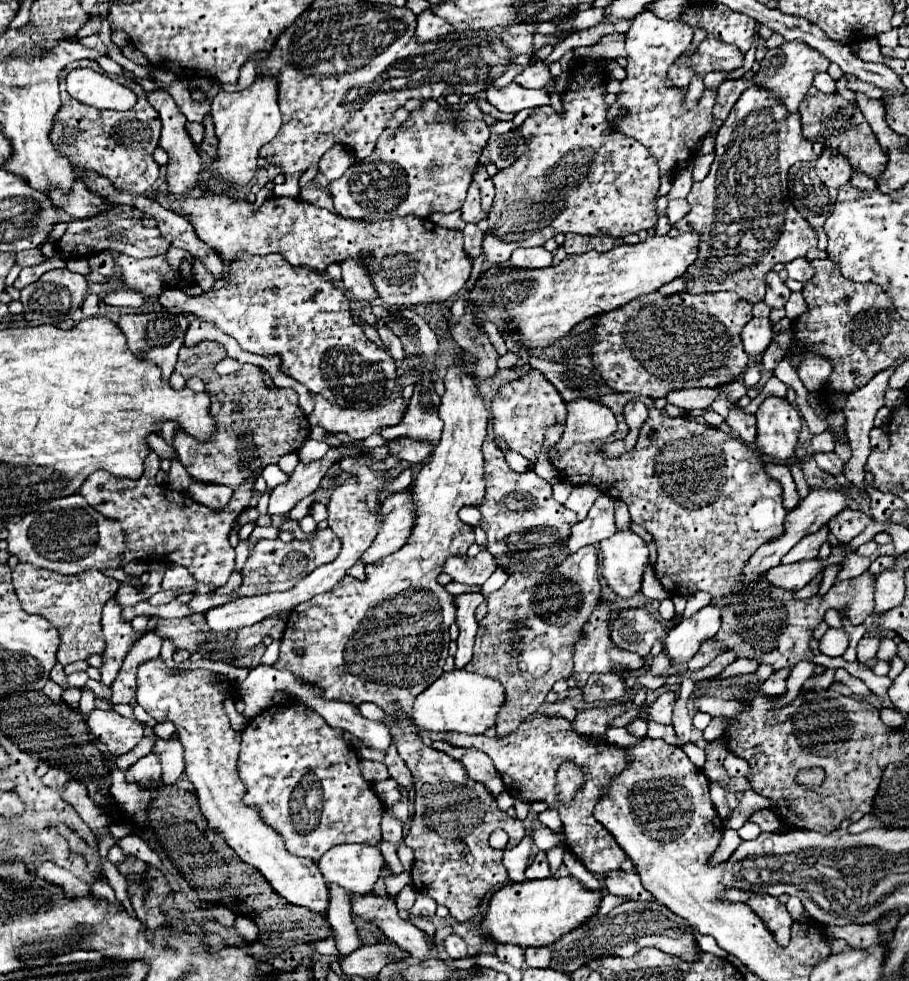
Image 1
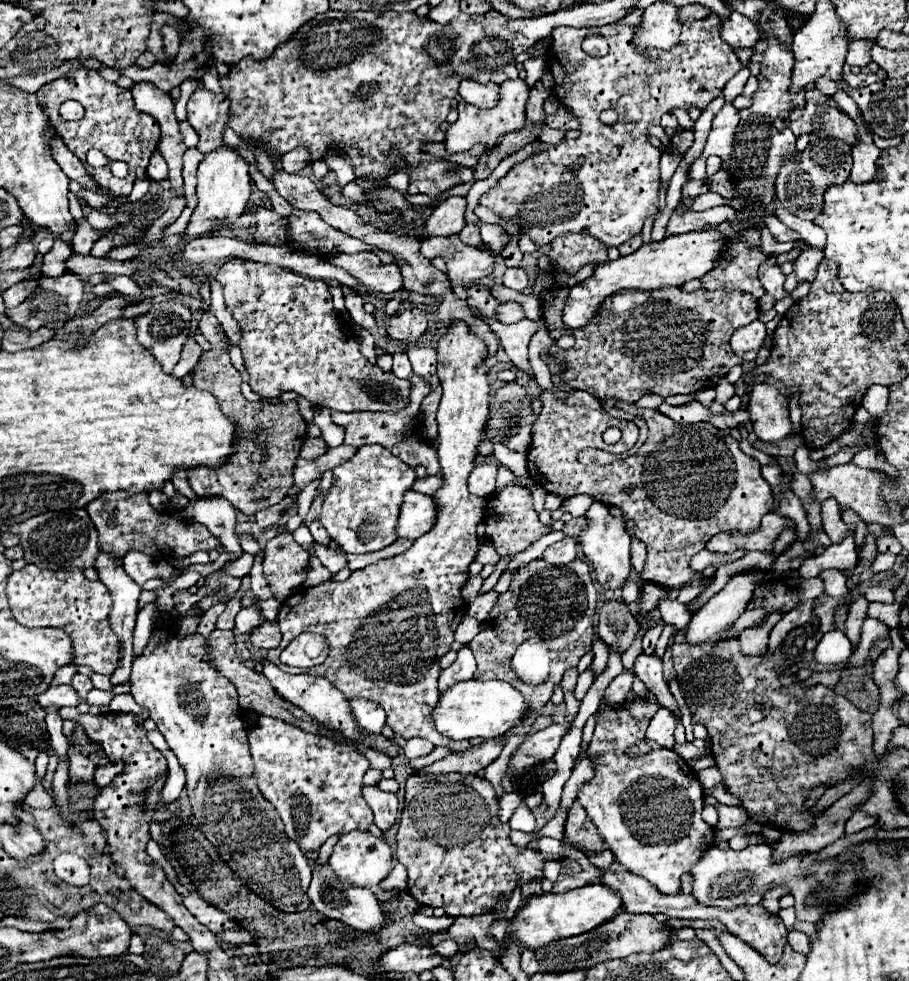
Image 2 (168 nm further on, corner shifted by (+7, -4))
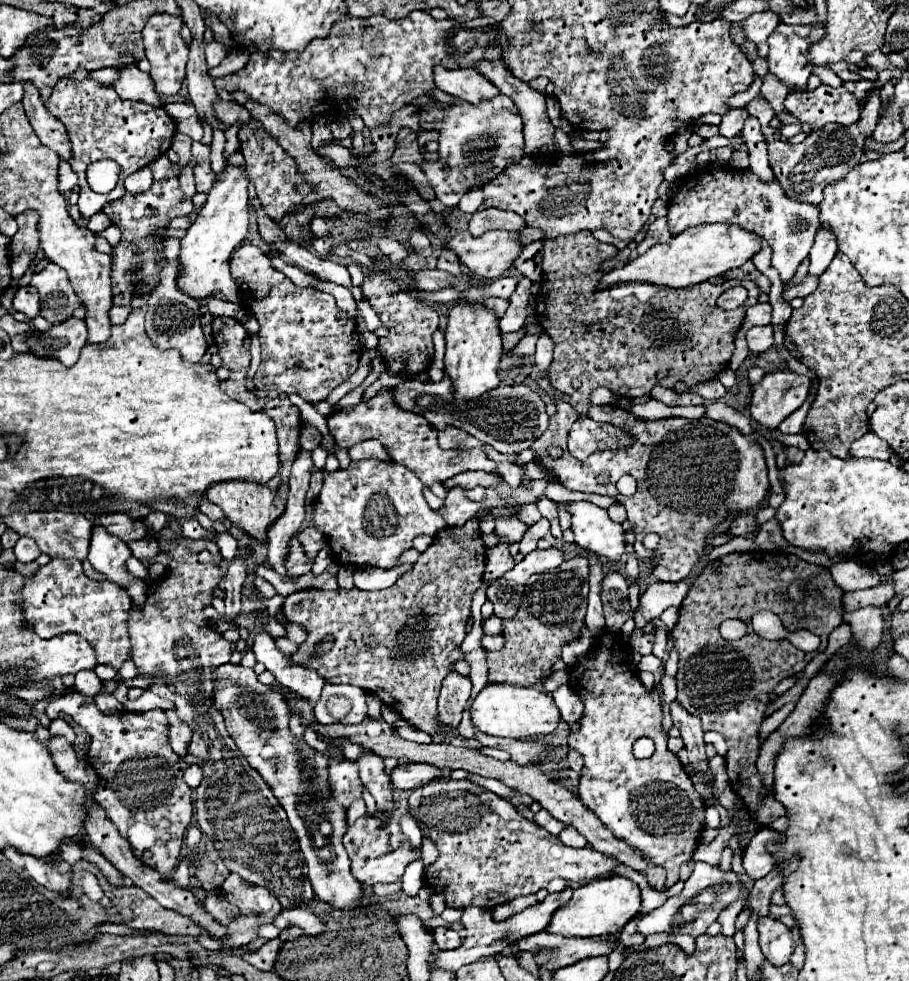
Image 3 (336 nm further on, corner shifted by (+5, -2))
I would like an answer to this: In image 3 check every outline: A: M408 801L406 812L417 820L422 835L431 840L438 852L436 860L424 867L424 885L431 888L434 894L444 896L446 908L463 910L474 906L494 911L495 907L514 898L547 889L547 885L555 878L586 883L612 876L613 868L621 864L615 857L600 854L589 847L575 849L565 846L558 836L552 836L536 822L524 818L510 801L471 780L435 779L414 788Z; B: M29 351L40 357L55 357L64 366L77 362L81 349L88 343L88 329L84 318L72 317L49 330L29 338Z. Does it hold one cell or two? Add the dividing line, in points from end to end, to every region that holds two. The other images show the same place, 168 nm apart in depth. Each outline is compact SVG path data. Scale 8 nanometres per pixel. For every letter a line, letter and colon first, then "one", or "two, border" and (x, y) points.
A: one
B: one

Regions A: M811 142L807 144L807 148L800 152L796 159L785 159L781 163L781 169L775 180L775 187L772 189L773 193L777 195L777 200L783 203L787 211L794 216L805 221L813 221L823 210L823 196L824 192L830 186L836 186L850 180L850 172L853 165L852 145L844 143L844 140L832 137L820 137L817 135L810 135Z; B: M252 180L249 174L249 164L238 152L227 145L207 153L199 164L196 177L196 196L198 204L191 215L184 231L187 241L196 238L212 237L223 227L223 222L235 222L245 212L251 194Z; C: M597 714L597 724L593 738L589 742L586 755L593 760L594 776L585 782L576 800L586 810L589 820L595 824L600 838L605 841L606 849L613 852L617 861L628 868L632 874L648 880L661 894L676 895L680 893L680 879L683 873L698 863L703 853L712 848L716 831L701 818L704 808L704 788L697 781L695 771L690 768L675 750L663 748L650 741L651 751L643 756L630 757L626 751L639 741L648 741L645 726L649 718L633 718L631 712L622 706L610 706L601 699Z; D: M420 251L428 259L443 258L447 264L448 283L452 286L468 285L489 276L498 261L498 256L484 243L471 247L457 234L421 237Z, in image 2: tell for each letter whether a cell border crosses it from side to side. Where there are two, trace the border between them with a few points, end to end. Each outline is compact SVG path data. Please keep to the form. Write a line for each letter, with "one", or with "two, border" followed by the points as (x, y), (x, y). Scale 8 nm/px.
A: one
B: one
C: one
D: one

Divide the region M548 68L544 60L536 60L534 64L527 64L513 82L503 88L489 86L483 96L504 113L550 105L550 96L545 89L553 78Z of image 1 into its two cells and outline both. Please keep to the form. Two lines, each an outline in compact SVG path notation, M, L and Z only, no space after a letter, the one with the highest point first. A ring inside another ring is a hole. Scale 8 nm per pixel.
M536 60L534 64L527 64L514 78L514 83L529 89L546 89L552 83L552 74L544 60Z
M511 82L503 88L489 86L483 96L500 112L520 112L527 108L550 105L550 96L545 89L529 89Z

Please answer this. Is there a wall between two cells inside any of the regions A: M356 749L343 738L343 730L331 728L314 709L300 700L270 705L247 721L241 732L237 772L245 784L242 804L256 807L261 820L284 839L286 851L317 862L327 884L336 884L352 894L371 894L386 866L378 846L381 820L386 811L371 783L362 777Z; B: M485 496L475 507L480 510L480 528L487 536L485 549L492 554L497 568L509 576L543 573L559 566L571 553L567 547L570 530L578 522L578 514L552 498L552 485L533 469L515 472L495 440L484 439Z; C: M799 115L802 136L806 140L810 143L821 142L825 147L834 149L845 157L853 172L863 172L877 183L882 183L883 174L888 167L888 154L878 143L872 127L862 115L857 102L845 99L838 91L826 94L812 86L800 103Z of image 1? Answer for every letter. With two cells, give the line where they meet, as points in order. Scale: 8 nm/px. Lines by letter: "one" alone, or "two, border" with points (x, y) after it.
A: two, border (376, 846), (357, 842), (339, 843), (330, 847), (317, 860), (317, 863)
B: one
C: one

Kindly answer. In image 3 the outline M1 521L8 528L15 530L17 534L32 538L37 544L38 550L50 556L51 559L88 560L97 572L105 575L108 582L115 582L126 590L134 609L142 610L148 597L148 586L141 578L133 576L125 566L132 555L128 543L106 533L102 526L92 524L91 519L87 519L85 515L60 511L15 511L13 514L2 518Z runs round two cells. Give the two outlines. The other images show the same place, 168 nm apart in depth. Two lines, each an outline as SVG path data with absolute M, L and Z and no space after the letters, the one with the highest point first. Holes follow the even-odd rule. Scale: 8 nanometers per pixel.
M15 511L13 514L2 518L1 521L8 528L15 530L17 534L32 538L34 543L37 544L38 550L50 556L51 559L75 559L77 561L84 561L88 556L94 524L92 524L91 519L87 519L81 513Z
M93 525L91 545L86 560L97 572L104 574L108 582L122 586L131 598L132 607L140 611L148 597L148 586L141 578L136 578L127 570L125 564L131 555L128 543L106 533L102 526Z

